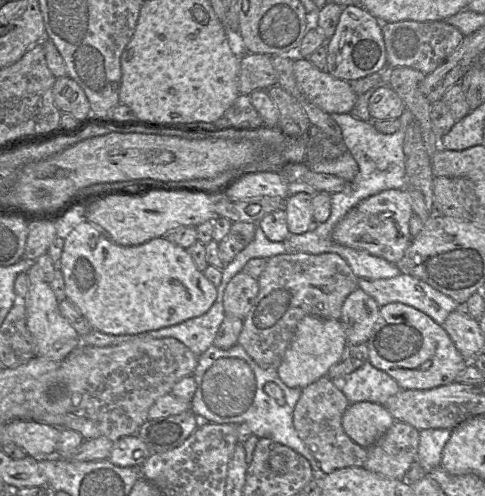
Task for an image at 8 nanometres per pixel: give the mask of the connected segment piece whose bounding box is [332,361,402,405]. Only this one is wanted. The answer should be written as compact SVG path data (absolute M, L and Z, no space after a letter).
M369 361L346 376L332 379L332 382L344 393L351 404L366 401L383 405L389 397L402 390L399 384L391 376L383 370L374 367Z

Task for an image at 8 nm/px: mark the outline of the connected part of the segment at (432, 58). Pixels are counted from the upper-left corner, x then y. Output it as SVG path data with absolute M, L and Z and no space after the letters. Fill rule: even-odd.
M399 21L381 27L389 67L410 67L425 75L433 72L460 45L464 36L445 21Z

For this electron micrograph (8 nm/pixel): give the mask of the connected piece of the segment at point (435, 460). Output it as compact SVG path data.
M426 429L420 431L416 462L426 474L441 467L444 446L451 436L449 429Z

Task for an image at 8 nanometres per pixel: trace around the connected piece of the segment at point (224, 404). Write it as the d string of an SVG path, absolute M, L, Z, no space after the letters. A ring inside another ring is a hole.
M257 224L255 236L253 240L241 251L236 257L228 264L222 268L222 280L220 285L217 287L217 297L211 308L203 315L185 320L179 324L161 328L159 330L144 332L136 335L111 335L105 334L96 330L91 333L81 337L81 345L90 345L96 347L110 347L119 345L124 342L132 340L149 340L152 338L162 339L162 338L175 338L183 343L188 349L190 349L197 357L198 363L191 376L193 376L196 382L196 391L191 400L190 411L193 412L200 420L208 423L216 424L228 424L235 423L241 424L245 423L249 426L253 435L260 438L268 438L279 444L287 446L303 457L305 457L314 471L314 475L320 475L321 469L319 463L316 461L314 456L310 453L306 445L297 435L297 432L293 425L293 411L297 401L299 400L303 388L290 388L286 386L282 380L279 378L277 370L264 370L260 368L254 360L246 353L246 351L237 343L229 349L220 349L213 345L213 341L216 337L217 331L225 317L224 307L223 307L223 297L224 291L226 289L229 281L239 272L243 270L246 263L253 258L271 258L280 254L288 253L285 242L273 242L270 241L264 234L261 227ZM267 383L275 383L284 394L284 405L279 405L277 400L269 397L264 391L264 386Z

